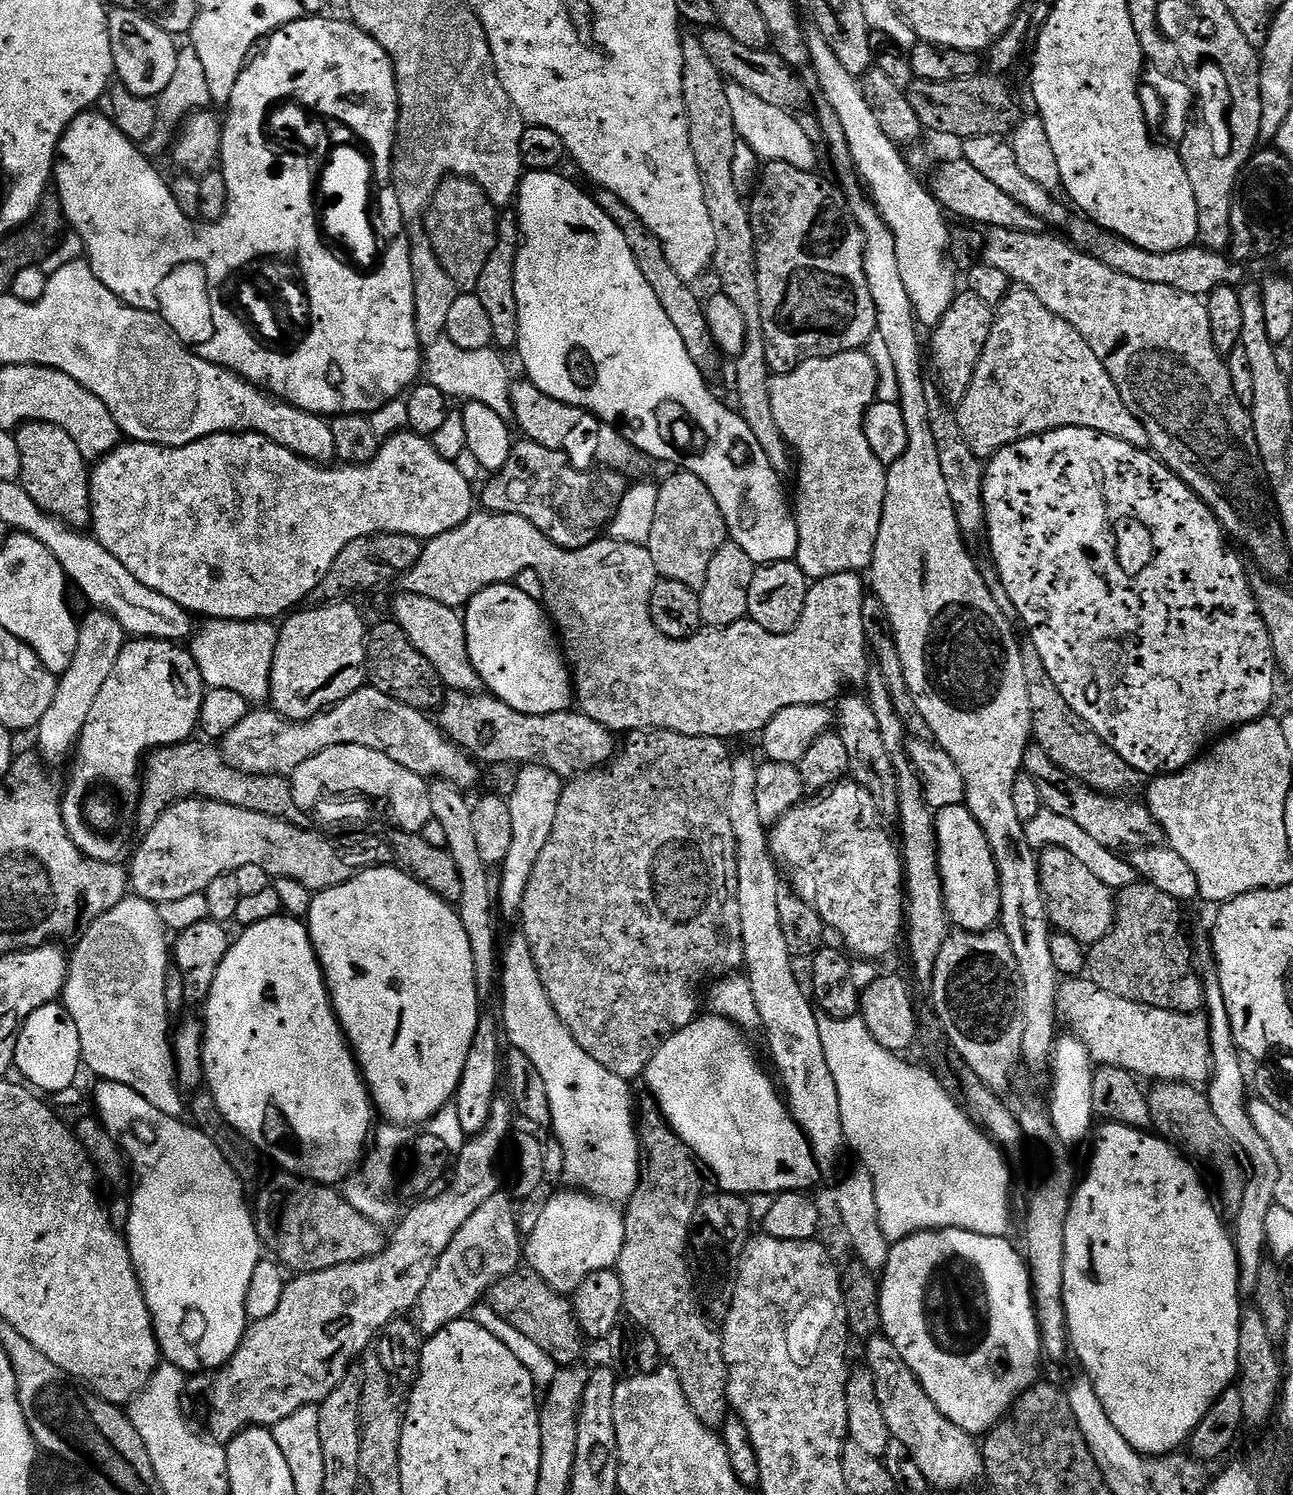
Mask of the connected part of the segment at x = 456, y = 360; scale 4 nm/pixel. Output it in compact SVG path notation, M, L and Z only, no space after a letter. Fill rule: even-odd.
M443 335L438 338L438 342L427 345L422 356L422 376L453 401L482 402L482 406L490 406L494 414L511 421L514 380L508 377L508 364L499 355L503 356L492 346L482 350L462 350L462 346L454 346L454 342Z

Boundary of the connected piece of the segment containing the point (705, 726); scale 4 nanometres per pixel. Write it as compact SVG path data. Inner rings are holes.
M476 510L473 511L470 518L466 518L466 522L462 522L462 526L458 526L454 530L446 530L446 534L438 534L433 540L427 541L421 547L418 562L402 577L402 583L404 583L402 588L404 592L413 592L422 598L434 598L434 602L442 602L446 606L460 610L471 602L474 594L478 594L495 584L509 583L522 570L534 570L538 574L538 578L542 578L542 586L544 587L542 604L554 625L555 631L558 633L566 663L572 674L575 703L578 705L579 711L583 712L585 716L594 718L594 722L606 726L614 734L627 734L637 730L655 730L658 732L677 732L687 736L713 736L728 742L731 741L731 736L752 736L755 732L756 735L763 733L764 728L770 722L770 718L774 718L774 714L778 714L778 710L786 710L786 706L806 706L807 704L828 706L845 690L851 689L848 688L851 684L863 685L867 681L870 675L870 669L868 669L868 664L870 668L870 653L866 630L862 626L862 606L866 595L866 584L865 581L864 584L860 581L861 577L857 573L843 572L815 581L808 589L806 606L802 610L802 618L798 622L798 626L794 626L794 630L790 630L786 634L775 636L766 630L762 630L762 626L758 626L752 620L745 618L725 628L705 627L686 640L675 640L666 634L662 634L662 630L658 630L658 626L654 626L654 618L650 614L650 598L658 577L654 566L654 558L650 558L647 547L643 544L618 542L611 538L603 539L596 540L593 544L586 545L585 548L559 548L552 536L542 534L542 530L538 530L538 526L526 522L526 518L516 516L513 512L497 514L497 512L487 510Z

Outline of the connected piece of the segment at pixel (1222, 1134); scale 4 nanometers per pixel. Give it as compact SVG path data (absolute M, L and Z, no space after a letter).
M1175 1082L1153 1083L1146 1093L1152 1119L1151 1127L1181 1153L1193 1152L1200 1160L1208 1159L1209 1170L1224 1187L1225 1206L1229 1210L1239 1208L1244 1200L1244 1187L1248 1185L1250 1173L1244 1169L1245 1157L1240 1149L1236 1147L1222 1122L1218 1122L1207 1095L1199 1087Z

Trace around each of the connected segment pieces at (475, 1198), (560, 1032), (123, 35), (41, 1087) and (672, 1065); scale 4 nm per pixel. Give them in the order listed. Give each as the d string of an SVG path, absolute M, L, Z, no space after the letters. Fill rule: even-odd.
M507 1098L493 1101L486 1126L477 1136L467 1137L463 1146L455 1153L454 1163L450 1168L452 1181L437 1196L429 1195L416 1202L405 1216L403 1213L391 1229L393 1232L390 1232L390 1239L377 1256L342 1266L330 1266L330 1270L293 1275L284 1285L278 1310L274 1310L270 1318L249 1323L238 1350L228 1363L215 1372L193 1375L185 1383L185 1397L201 1404L208 1411L207 1435L211 1439L226 1446L245 1428L270 1430L275 1424L282 1422L282 1418L290 1418L294 1410L302 1410L311 1404L319 1406L338 1386L338 1382L344 1380L348 1369L363 1357L368 1343L391 1320L403 1317L411 1308L413 1311L419 1305L422 1289L426 1287L430 1274L434 1274L438 1258L442 1258L446 1246L450 1246L454 1234L458 1234L458 1230L462 1228L462 1222L466 1222L466 1218L470 1218L470 1214L478 1210L486 1197L497 1192L496 1159L500 1156L500 1147L507 1140L509 1143L510 1133L513 1131L512 1120L514 1121L512 1101Z
M516 934L508 941L503 941L502 955L498 960L498 988L504 991L504 1016L502 1015L502 1032L512 1048L522 1050L530 1062L534 1062L538 1074L542 1074L542 1082L546 1082L546 1095L550 1097L551 1131L556 1131L556 1140L560 1143L560 1156L564 1159L565 1185L575 1186L589 1196L609 1202L626 1202L640 1183L642 1157L640 1154L640 1138L638 1124L634 1119L634 1100L629 1081L618 1078L602 1066L602 1062L594 1062L582 1046L570 1034L570 1030L558 1018L550 998L546 994L546 986L542 986L542 978L538 974L538 966L534 966L534 954L530 954L530 946L523 934Z
M113 7L108 14L110 46L114 54L114 72L119 83L134 94L155 98L166 90L170 78L174 78L174 66L178 44L173 37L162 31L150 18L134 10Z
M63 1003L42 1006L22 1021L14 1066L22 1070L25 1081L40 1094L55 1094L77 1083L76 1075L82 1072L82 1046L78 1042L78 1026L74 1026L74 1018L70 1018Z
M711 1014L697 1015L690 1026L674 1033L650 1058L643 1083L648 1083L651 1099L660 1105L668 1125L687 1144L688 1151L716 1175L719 1191L779 1194L807 1189L808 1168L817 1167L818 1161L804 1133L792 1121L777 1085L772 1085L773 1077L764 1073L744 1036L747 1035L730 1020Z

